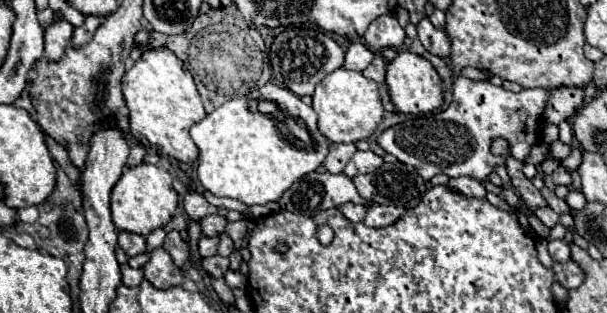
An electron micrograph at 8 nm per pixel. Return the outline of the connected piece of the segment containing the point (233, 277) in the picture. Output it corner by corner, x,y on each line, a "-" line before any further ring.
228,270
224,275
227,285
231,288
246,289
248,287
247,277
242,275
239,271

